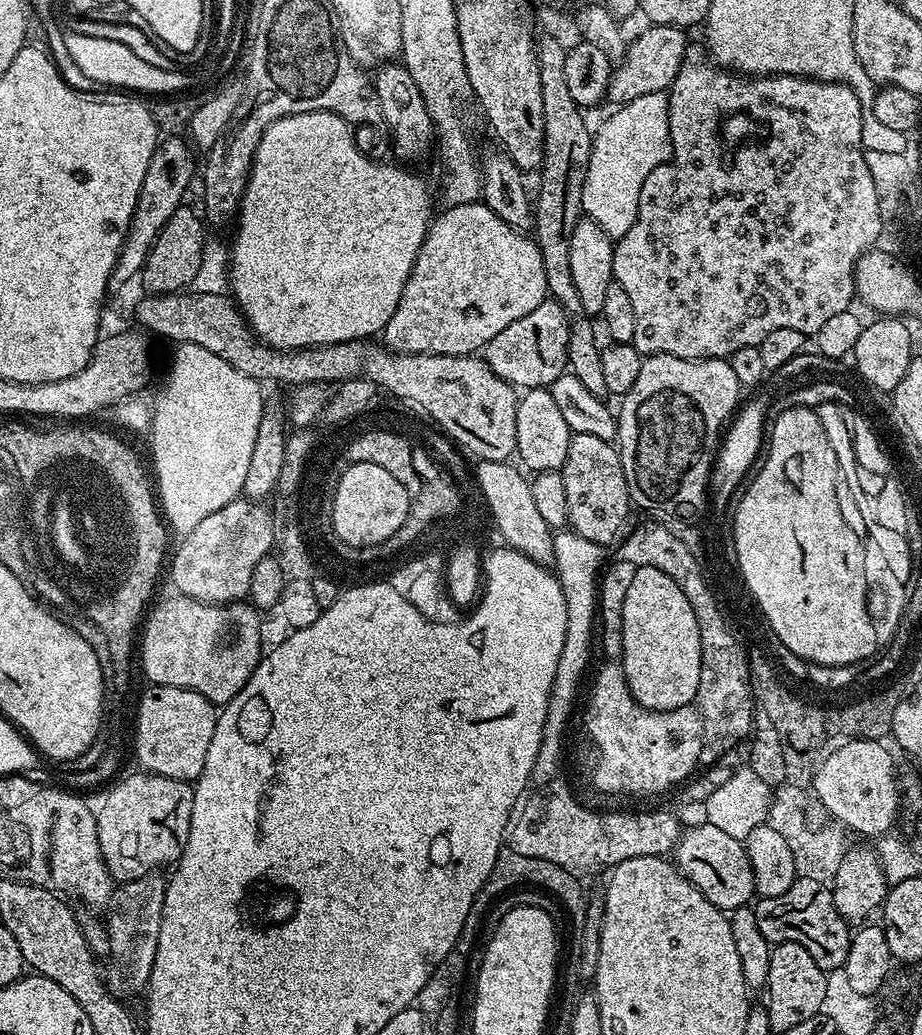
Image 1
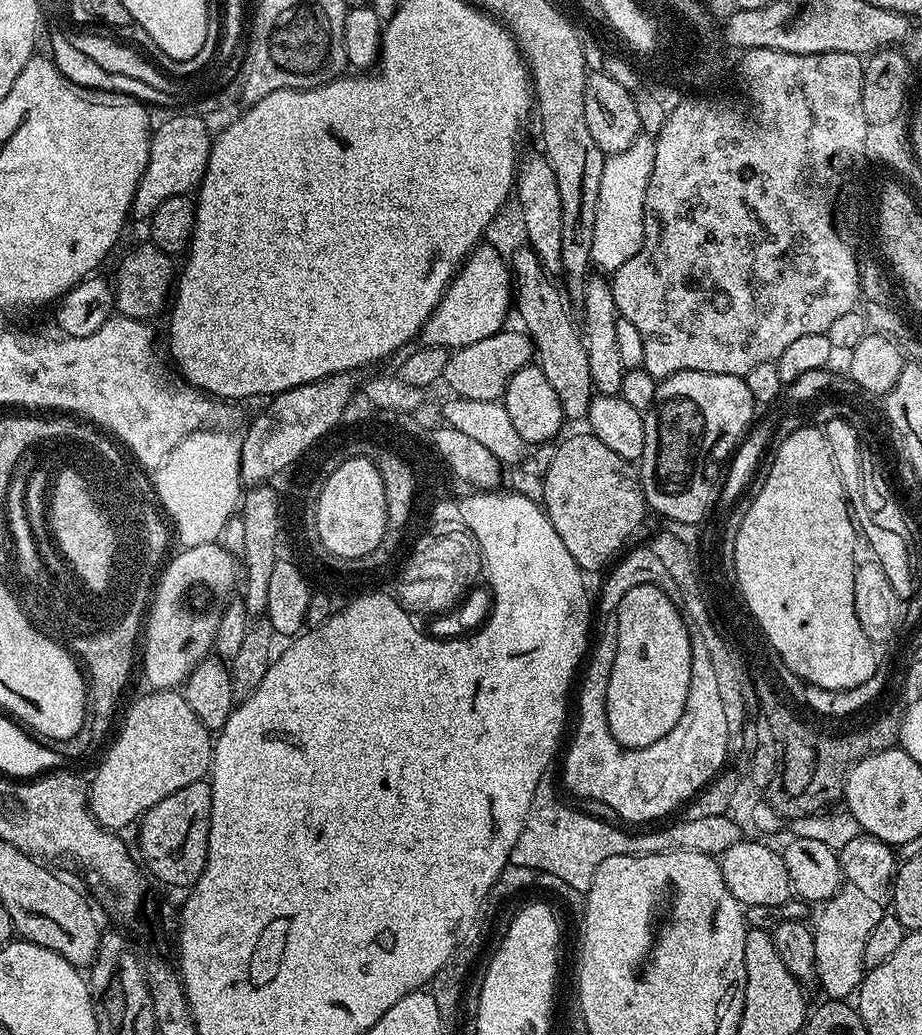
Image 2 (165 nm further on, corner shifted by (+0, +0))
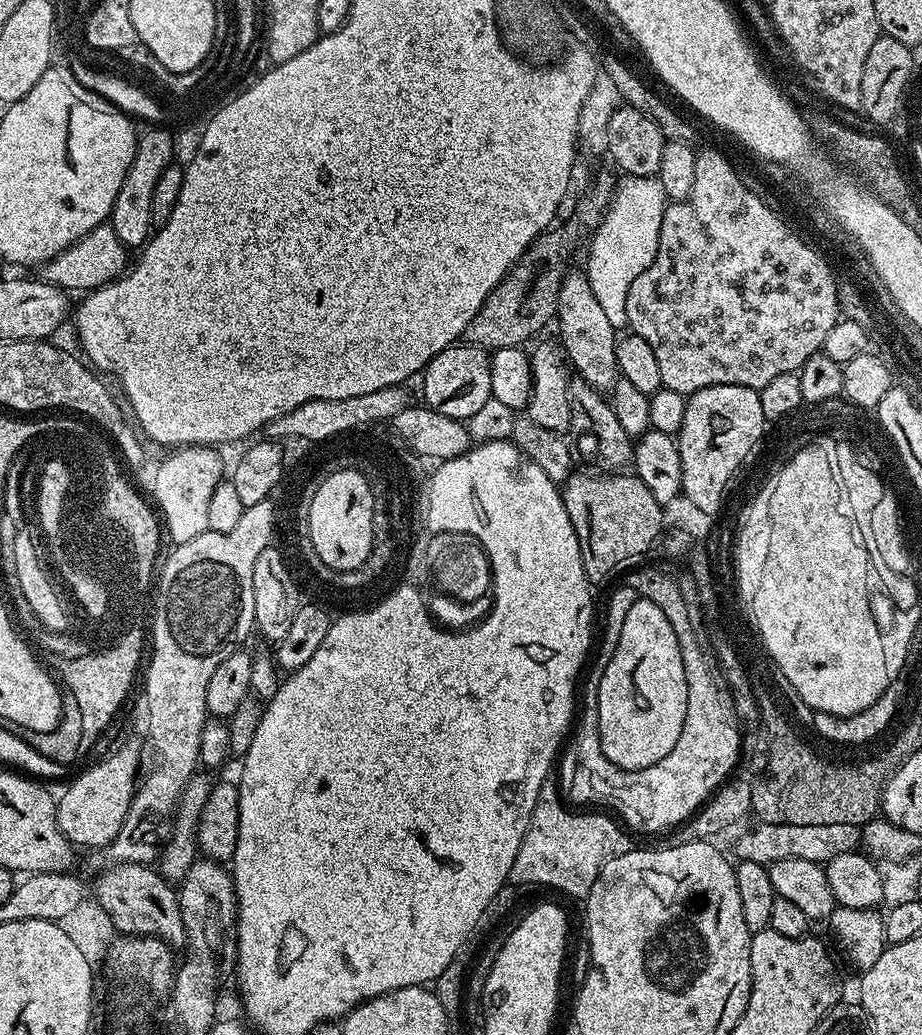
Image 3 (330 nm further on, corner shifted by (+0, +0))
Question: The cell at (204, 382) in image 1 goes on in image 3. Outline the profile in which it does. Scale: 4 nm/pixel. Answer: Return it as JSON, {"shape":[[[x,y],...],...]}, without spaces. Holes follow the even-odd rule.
{"shape":[[[180,446],[173,452],[176,453],[161,462],[160,469],[152,480],[152,492],[156,495],[154,504],[162,517],[167,539],[169,536],[171,543],[178,545],[190,542],[190,538],[198,538],[198,534],[209,531],[207,519],[211,496],[225,479],[226,468],[224,472],[224,464],[216,453],[219,451],[212,446]]]}

